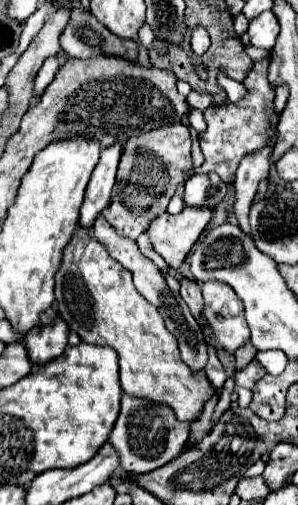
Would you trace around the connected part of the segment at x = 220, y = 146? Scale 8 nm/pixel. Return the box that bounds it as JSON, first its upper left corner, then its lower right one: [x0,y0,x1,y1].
[196,57,272,183]

